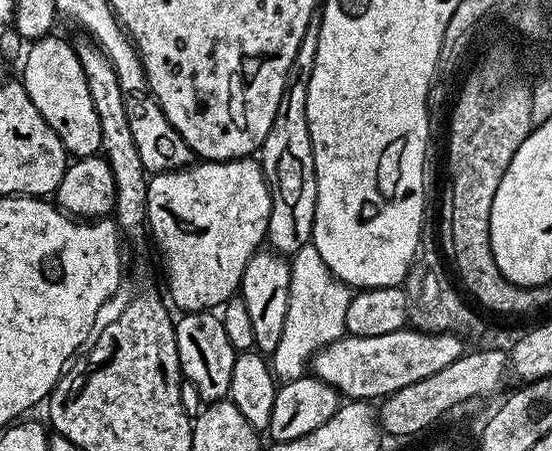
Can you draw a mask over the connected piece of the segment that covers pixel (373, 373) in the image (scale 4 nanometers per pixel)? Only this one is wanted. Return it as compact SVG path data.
M407 327L392 331L388 335L352 337L344 335L338 341L321 349L312 358L313 376L338 390L346 399L385 399L390 394L444 371L464 352L463 338L456 333L423 333L422 330Z

